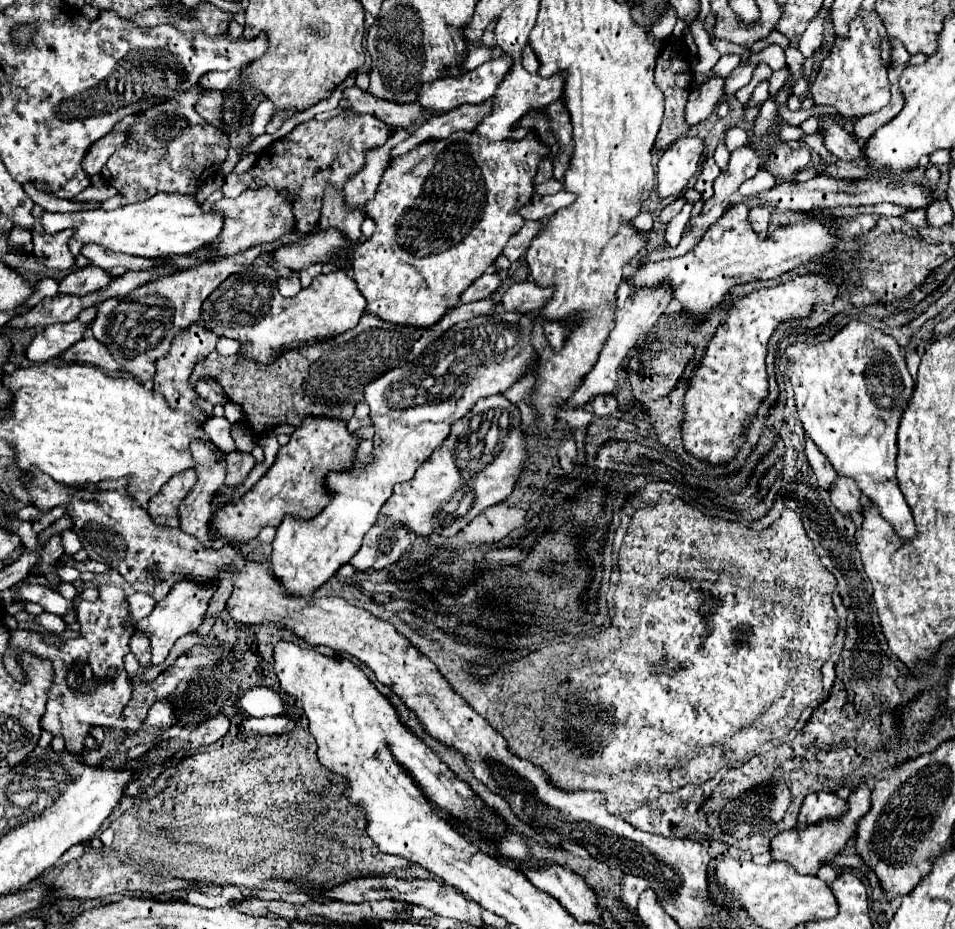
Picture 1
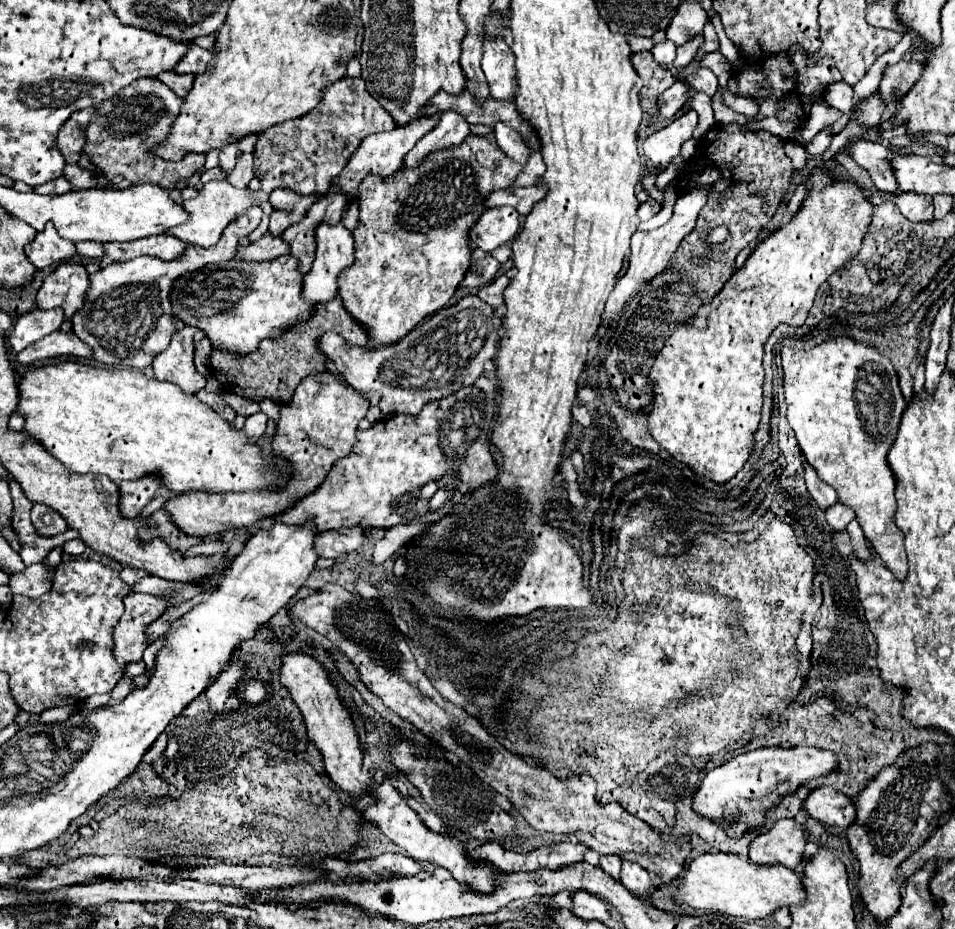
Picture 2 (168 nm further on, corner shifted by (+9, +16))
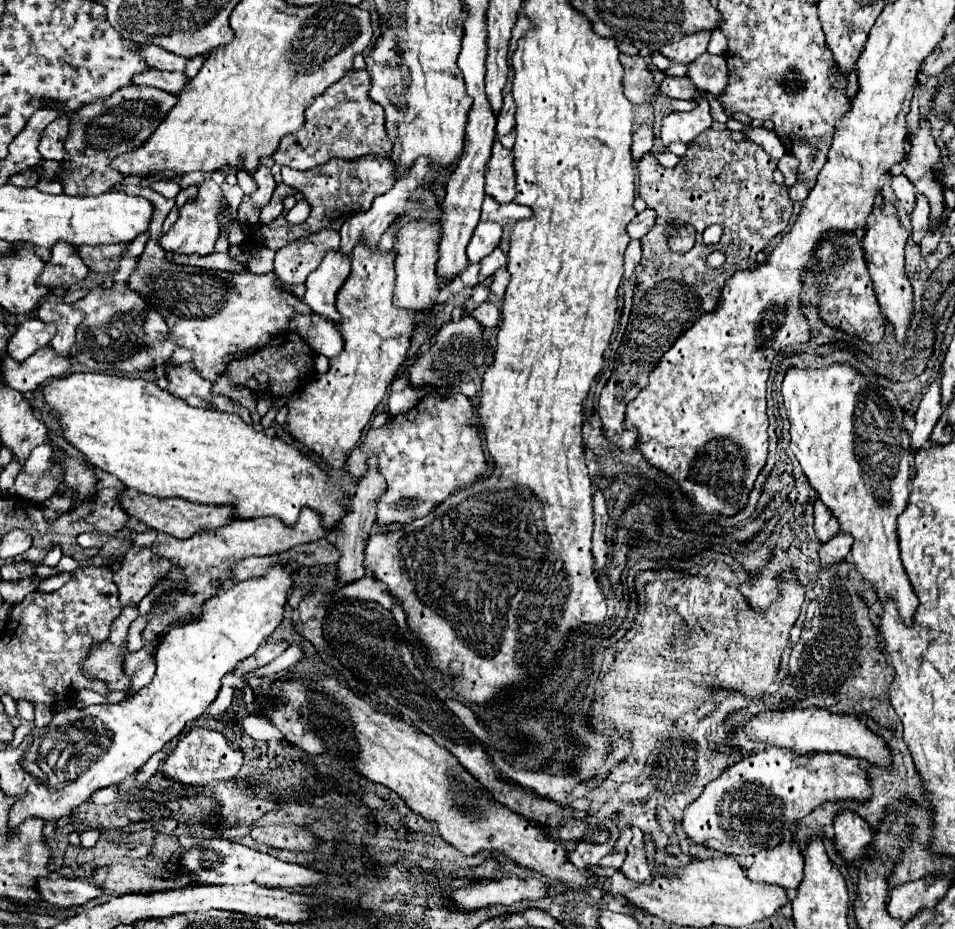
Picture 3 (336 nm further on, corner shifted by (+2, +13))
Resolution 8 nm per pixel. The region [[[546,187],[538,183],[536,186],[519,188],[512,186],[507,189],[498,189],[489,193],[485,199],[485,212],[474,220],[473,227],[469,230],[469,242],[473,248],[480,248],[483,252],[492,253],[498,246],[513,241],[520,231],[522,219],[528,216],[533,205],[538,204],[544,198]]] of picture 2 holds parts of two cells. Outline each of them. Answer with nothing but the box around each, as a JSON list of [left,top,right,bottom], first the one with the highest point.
[[485,183,546,219],[469,206,522,253]]

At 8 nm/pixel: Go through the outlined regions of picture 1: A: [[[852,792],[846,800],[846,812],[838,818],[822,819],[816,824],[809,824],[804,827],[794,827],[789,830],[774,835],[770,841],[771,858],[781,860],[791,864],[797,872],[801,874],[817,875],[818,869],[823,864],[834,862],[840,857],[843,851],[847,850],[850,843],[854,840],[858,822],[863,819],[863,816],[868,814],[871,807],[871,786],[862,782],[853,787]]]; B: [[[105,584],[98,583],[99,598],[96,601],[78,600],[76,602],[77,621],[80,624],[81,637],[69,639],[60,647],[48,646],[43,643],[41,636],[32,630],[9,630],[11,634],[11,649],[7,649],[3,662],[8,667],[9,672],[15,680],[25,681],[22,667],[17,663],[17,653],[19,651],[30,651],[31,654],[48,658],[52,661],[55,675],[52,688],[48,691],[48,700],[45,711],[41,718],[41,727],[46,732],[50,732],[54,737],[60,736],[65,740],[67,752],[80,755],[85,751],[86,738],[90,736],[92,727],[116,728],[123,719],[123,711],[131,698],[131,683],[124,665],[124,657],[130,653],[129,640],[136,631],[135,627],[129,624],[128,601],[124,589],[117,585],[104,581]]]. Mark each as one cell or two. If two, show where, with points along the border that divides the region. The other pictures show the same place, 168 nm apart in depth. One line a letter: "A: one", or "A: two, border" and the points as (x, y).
A: one
B: one

